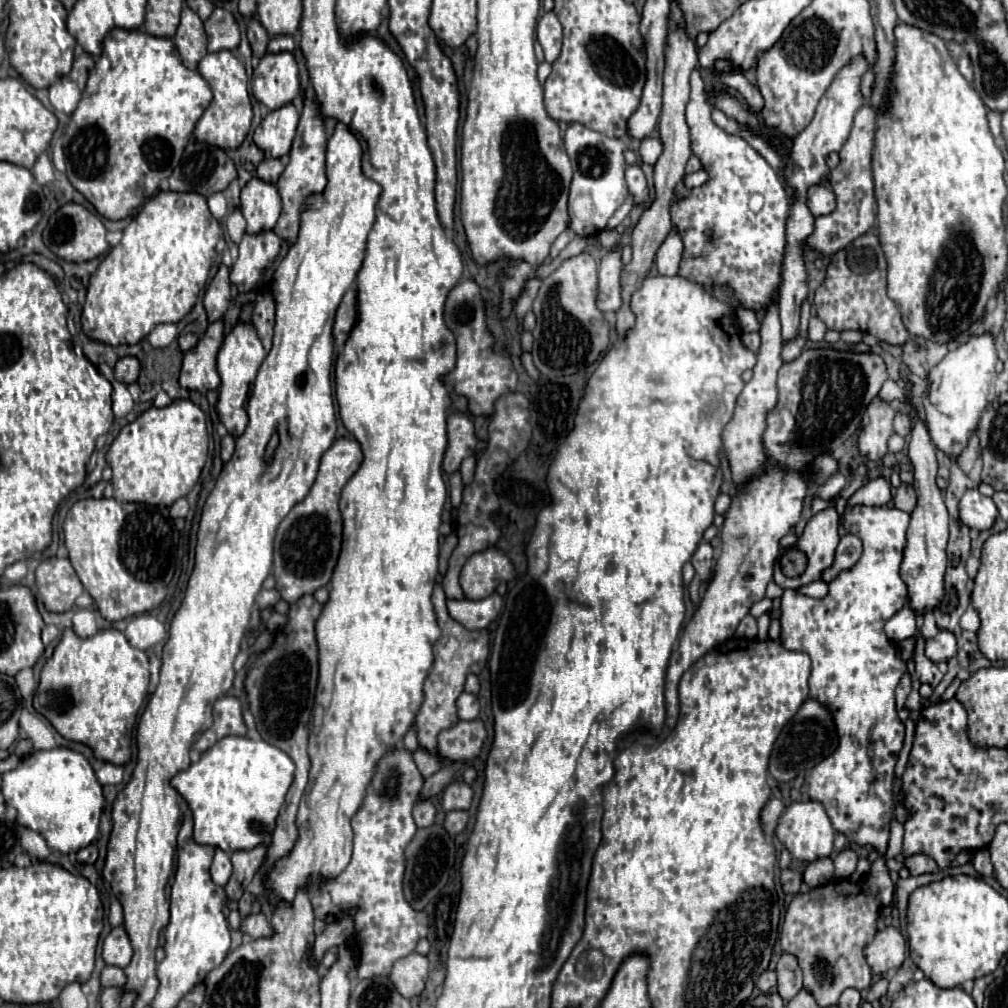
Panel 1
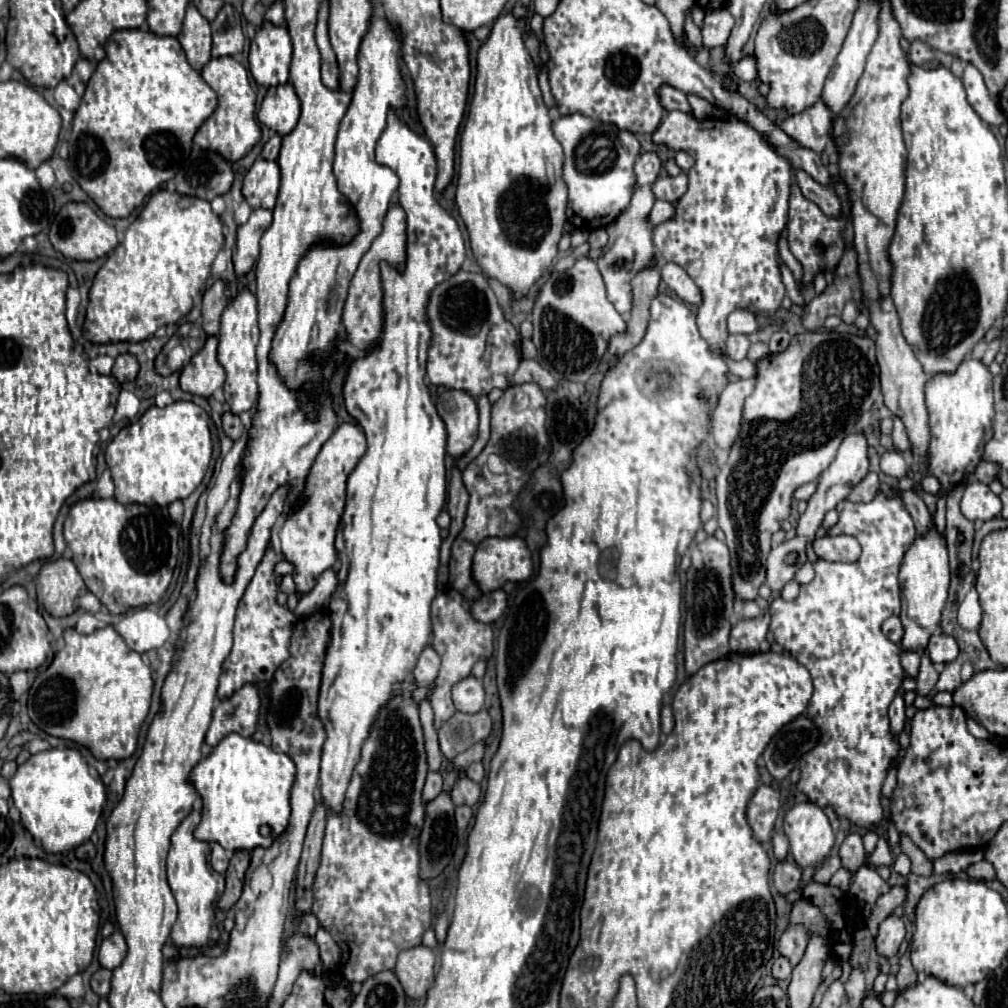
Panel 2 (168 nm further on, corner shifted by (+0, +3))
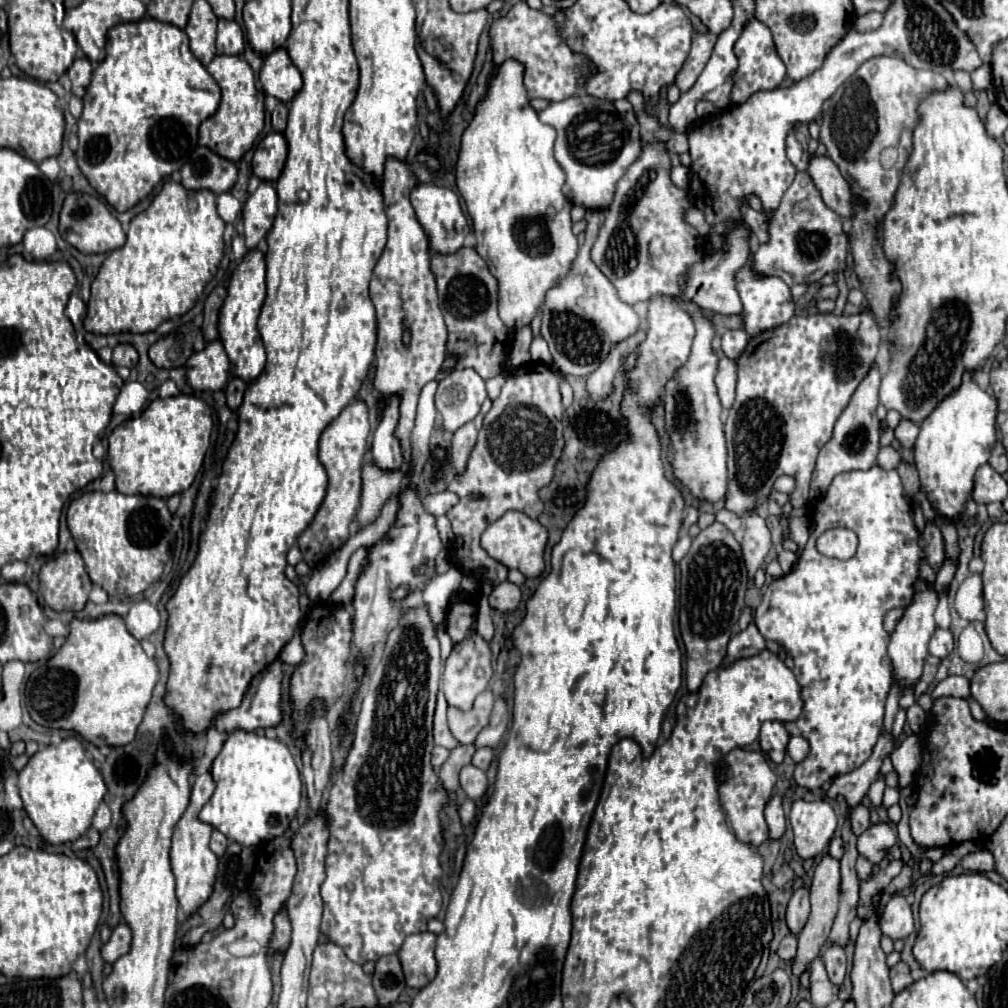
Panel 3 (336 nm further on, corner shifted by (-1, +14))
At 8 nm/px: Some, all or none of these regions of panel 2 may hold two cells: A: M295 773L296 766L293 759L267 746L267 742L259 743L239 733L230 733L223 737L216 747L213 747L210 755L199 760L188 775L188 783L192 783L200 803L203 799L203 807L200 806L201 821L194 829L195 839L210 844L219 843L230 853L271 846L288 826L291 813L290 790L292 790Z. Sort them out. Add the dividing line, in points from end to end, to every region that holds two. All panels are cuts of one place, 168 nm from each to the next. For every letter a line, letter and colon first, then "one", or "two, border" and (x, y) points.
A: one

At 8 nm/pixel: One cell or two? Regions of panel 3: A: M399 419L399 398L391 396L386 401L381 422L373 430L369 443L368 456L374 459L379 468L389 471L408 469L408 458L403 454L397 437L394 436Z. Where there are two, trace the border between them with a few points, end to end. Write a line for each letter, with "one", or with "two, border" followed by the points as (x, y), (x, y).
A: one

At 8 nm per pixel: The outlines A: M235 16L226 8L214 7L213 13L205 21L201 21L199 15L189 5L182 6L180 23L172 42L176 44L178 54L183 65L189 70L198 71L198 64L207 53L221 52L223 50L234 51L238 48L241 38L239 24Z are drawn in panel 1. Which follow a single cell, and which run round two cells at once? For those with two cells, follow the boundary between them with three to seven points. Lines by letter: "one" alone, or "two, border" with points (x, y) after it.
A: two, border (204, 21), (203, 28), (207, 37), (206, 47), (208, 52)

